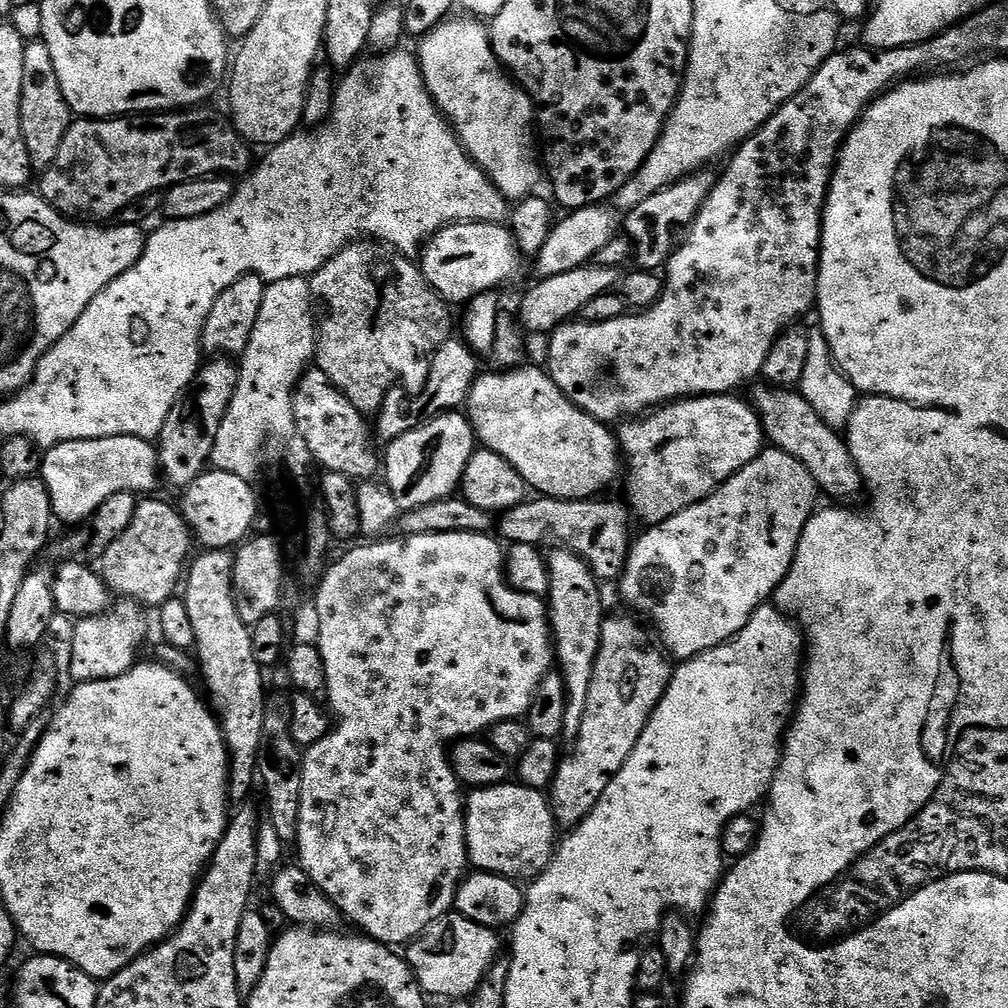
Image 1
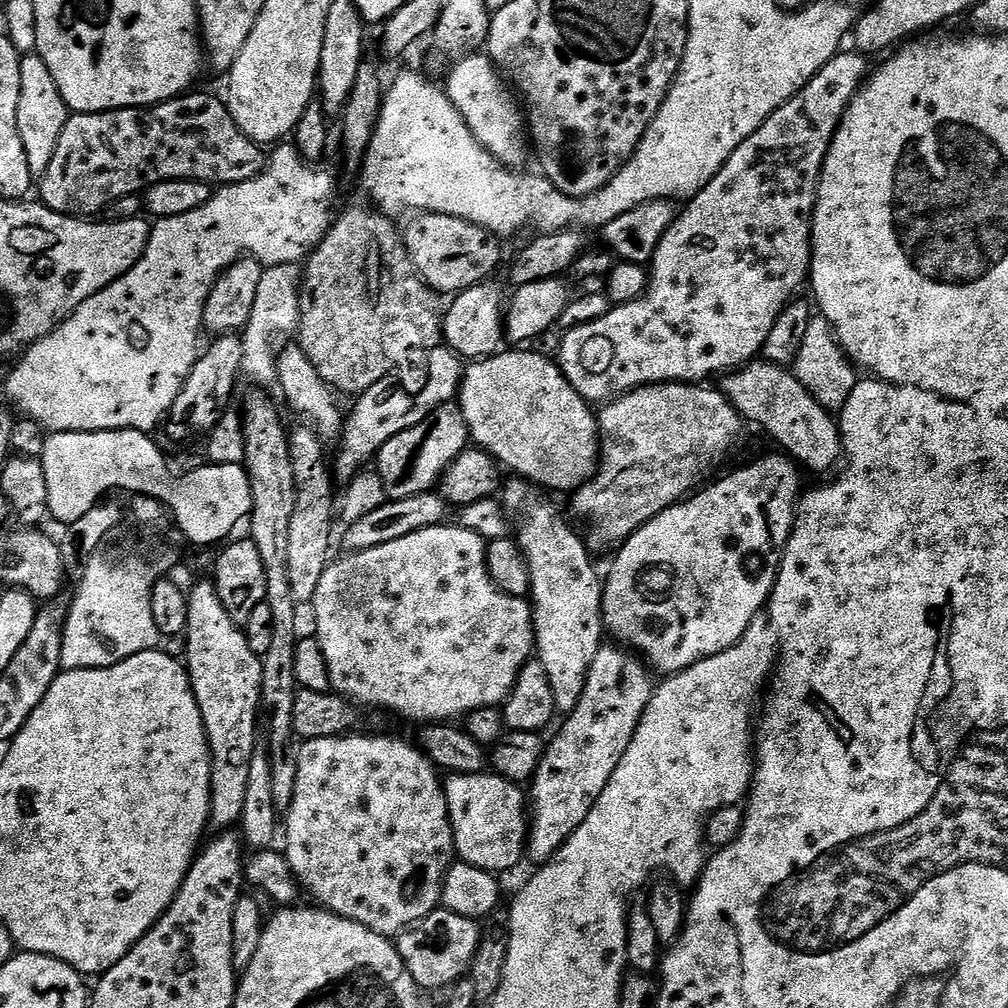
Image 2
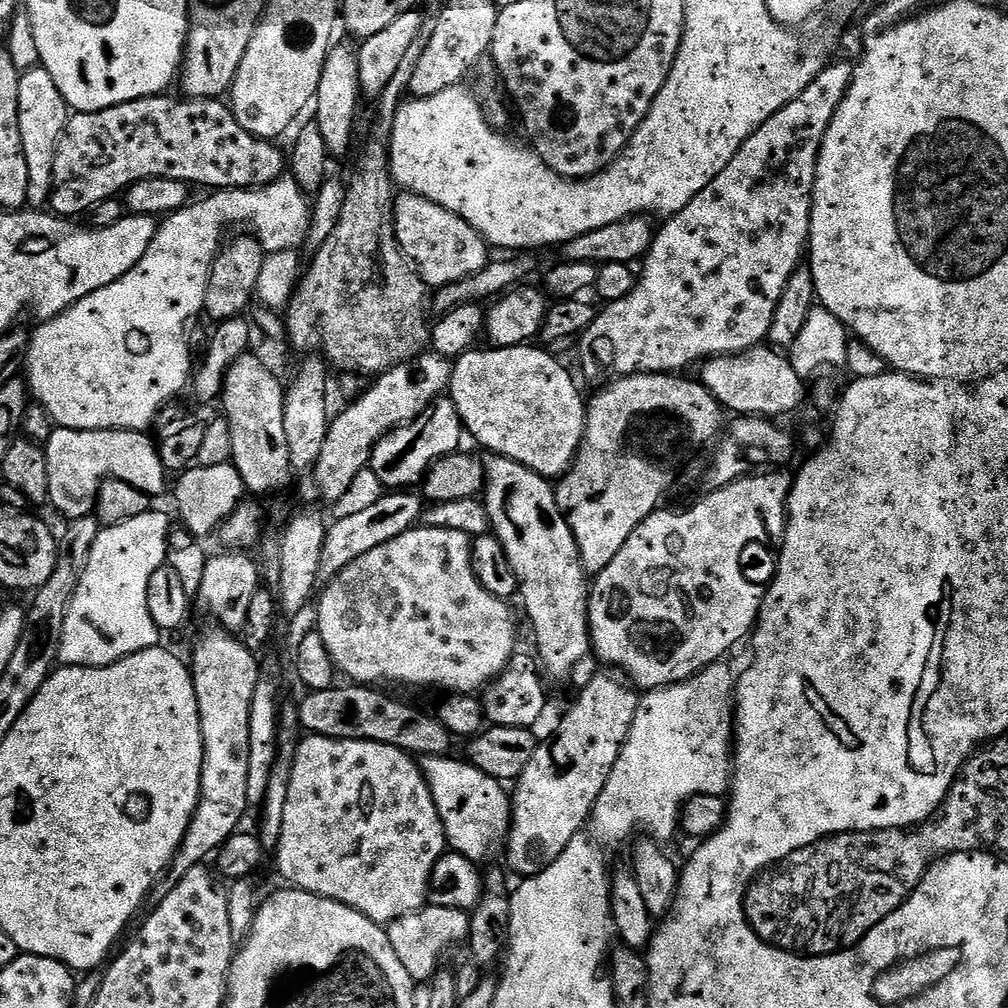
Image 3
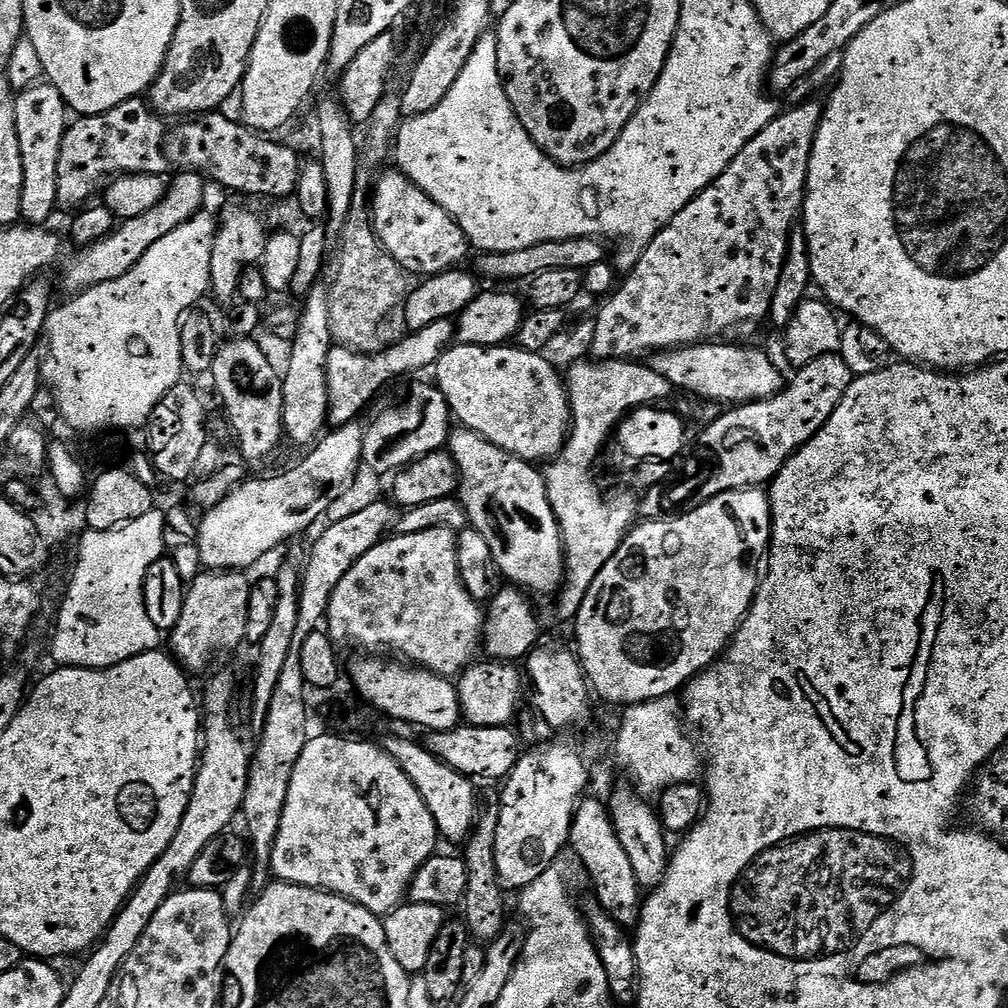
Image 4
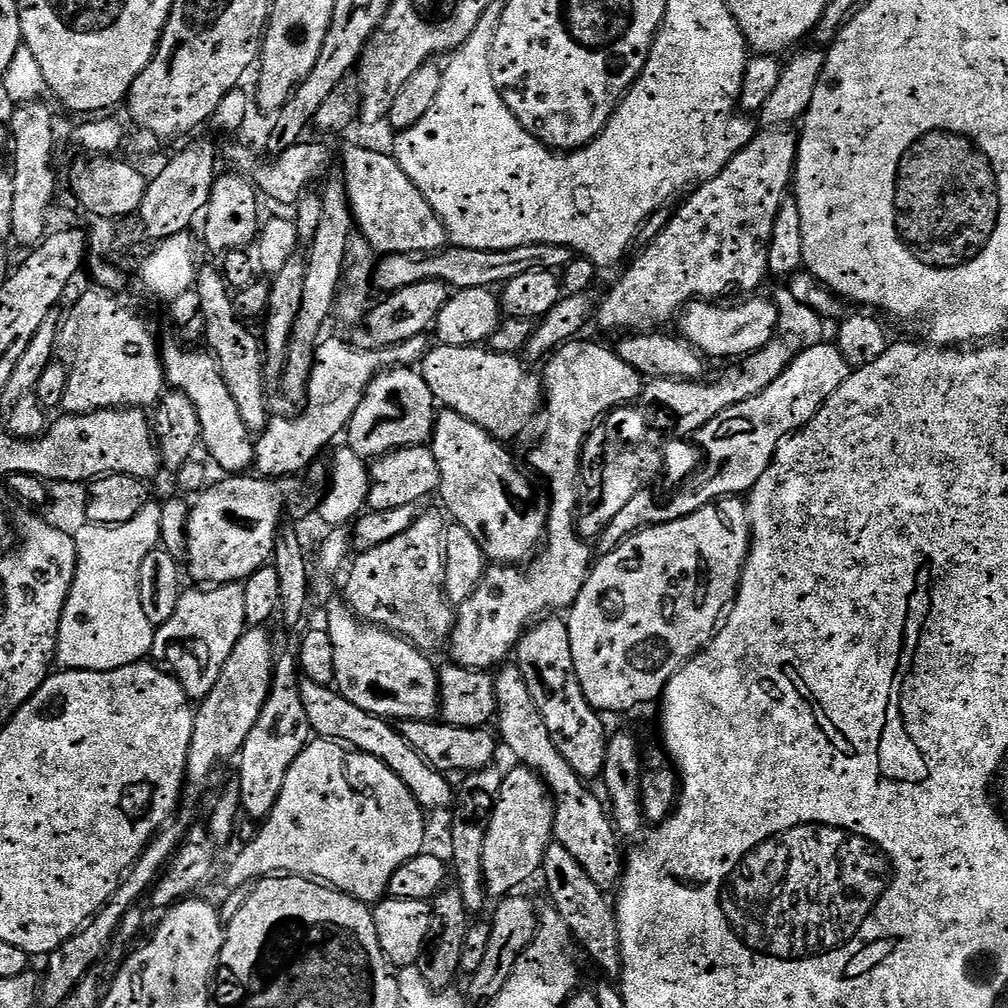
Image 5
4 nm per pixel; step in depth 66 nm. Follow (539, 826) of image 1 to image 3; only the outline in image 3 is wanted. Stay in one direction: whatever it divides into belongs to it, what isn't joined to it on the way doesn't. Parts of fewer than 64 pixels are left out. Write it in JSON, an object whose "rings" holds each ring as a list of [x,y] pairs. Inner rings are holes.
{"rings":[[[423,756],[419,765],[438,808],[439,817],[442,818],[447,847],[453,853],[464,855],[472,862],[480,864],[491,850],[501,851],[507,843],[508,831],[512,828],[512,797],[508,790],[503,789],[505,787],[501,781],[490,778],[469,761],[461,760],[454,759],[454,756]]]}

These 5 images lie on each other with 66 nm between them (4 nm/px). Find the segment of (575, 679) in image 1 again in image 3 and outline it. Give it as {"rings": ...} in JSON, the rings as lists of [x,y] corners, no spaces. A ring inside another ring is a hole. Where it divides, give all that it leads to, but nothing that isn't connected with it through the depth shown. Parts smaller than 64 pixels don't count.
{"rings":[[[488,454],[482,460],[484,485],[482,503],[488,515],[488,527],[502,546],[510,562],[512,574],[517,580],[518,594],[522,596],[526,614],[530,620],[536,646],[545,673],[556,680],[566,679],[574,668],[591,653],[591,632],[588,622],[588,575],[580,564],[580,552],[573,531],[563,513],[559,495],[547,477],[540,476],[521,463],[505,456]]]}

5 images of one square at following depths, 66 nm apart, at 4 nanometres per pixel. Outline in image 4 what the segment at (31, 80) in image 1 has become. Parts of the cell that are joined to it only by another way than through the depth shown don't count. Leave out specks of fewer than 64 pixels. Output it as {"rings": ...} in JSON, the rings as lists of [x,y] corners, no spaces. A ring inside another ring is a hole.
{"rings":[[[41,82],[25,88],[17,95],[14,122],[18,130],[18,146],[22,150],[22,216],[29,225],[47,225],[48,215],[56,204],[58,194],[58,154],[62,150],[64,131],[70,123],[70,109],[53,84]]]}

